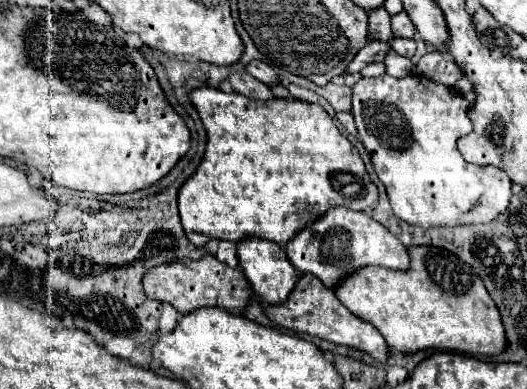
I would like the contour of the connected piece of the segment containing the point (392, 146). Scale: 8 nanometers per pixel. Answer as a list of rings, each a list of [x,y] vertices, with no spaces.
[[[379,75],[375,79],[361,79],[353,87],[353,117],[359,131],[359,137],[369,153],[371,165],[379,181],[387,189],[387,197],[393,213],[413,225],[423,229],[431,225],[465,225],[465,223],[483,223],[493,221],[509,205],[511,197],[511,179],[503,169],[497,167],[477,167],[467,163],[457,151],[457,139],[471,133],[473,125],[467,117],[471,103],[459,95],[453,87],[435,83],[421,75],[395,79],[391,75]]]

